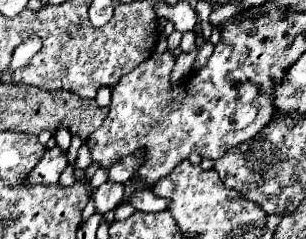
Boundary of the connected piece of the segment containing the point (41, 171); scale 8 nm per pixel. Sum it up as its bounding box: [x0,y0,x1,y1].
[26,145,68,185]

